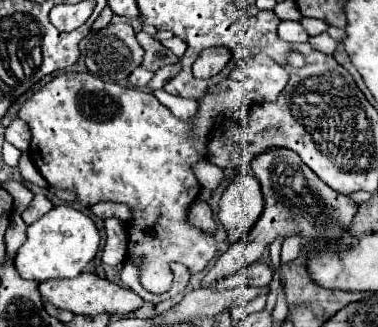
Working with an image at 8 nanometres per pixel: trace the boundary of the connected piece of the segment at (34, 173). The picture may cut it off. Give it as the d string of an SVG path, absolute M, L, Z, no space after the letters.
M22 153L22 159L20 159L20 165L18 165L18 171L22 173L22 177L30 183L36 183L40 187L46 187L46 179L38 173L38 169L34 169L34 165L30 163L30 157L28 153Z

